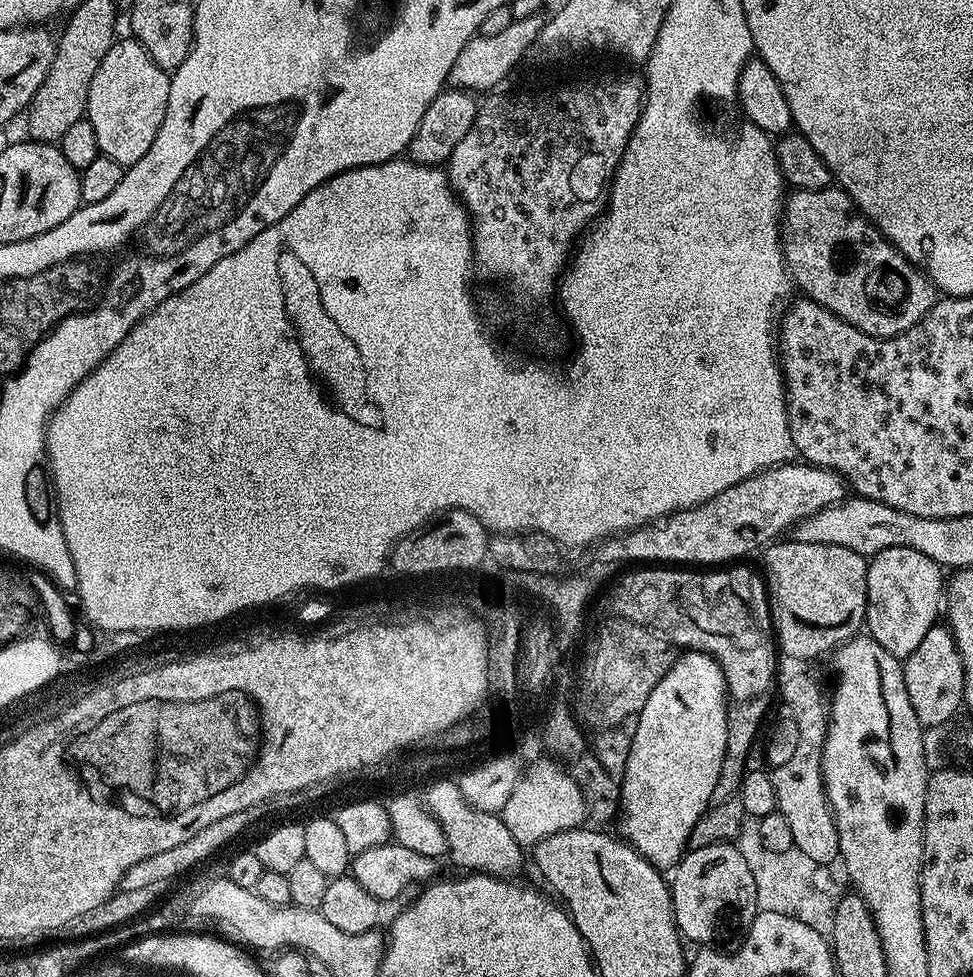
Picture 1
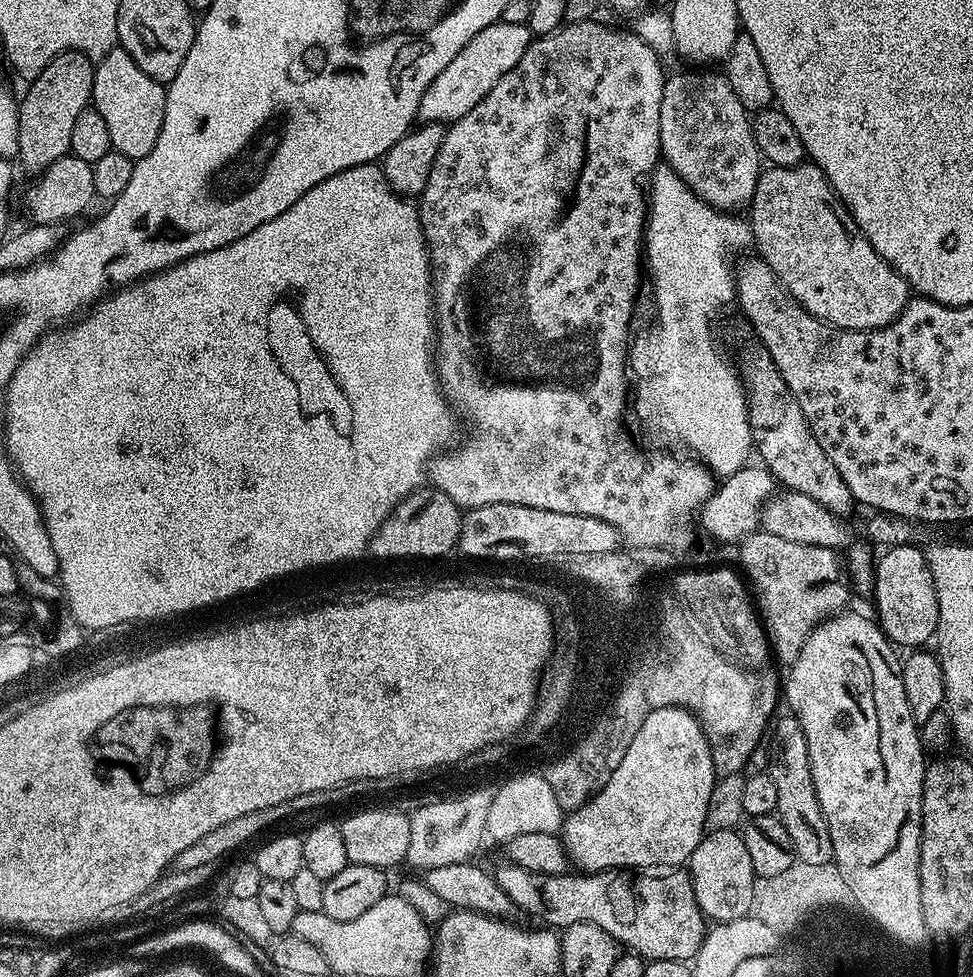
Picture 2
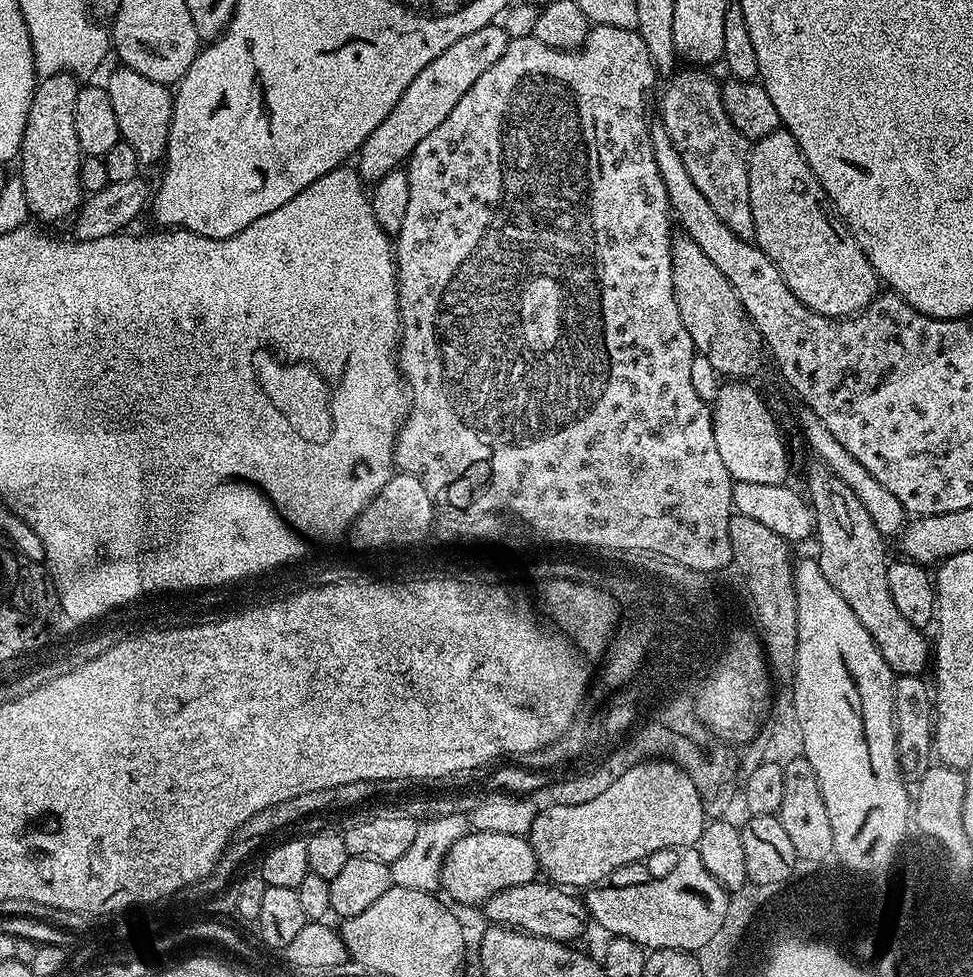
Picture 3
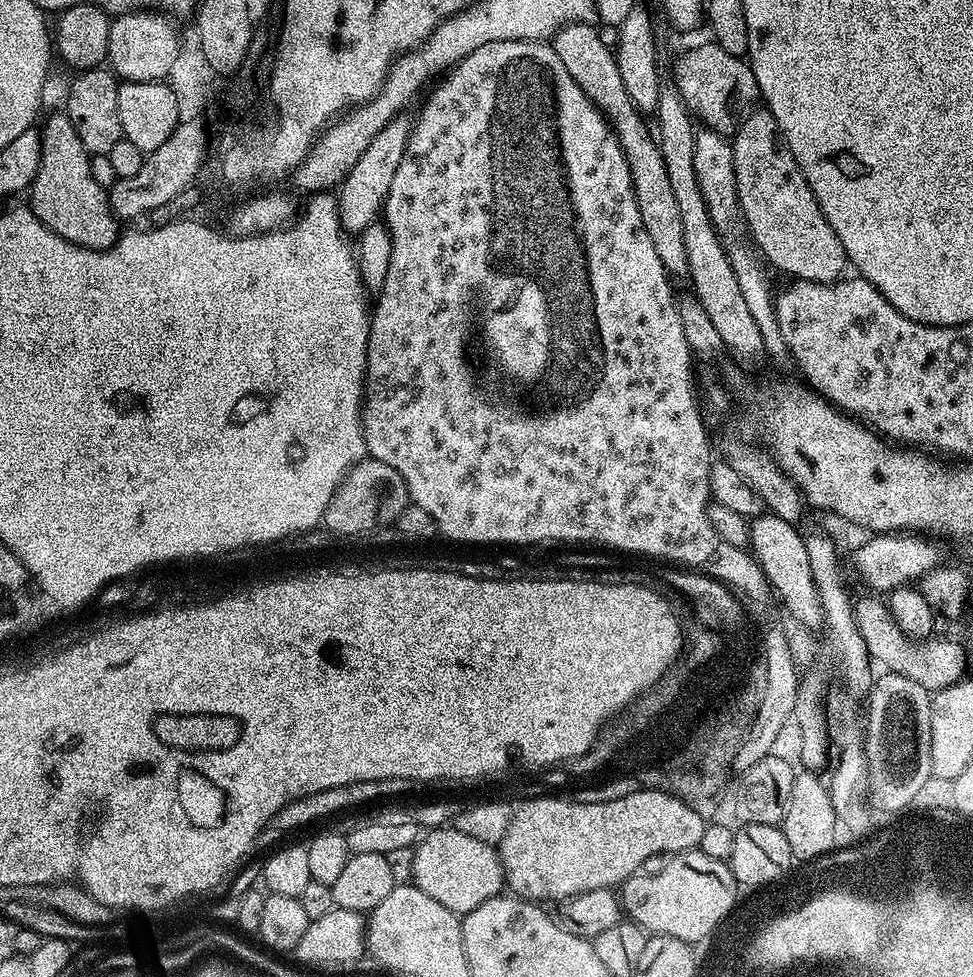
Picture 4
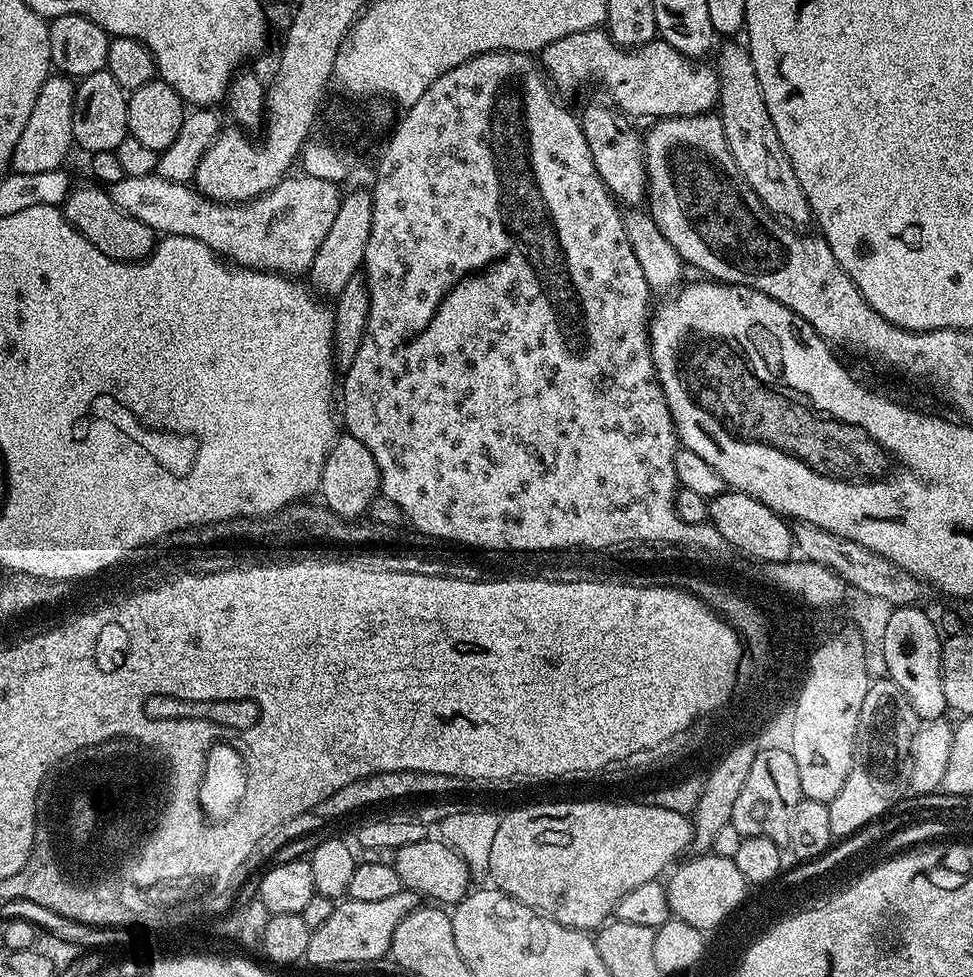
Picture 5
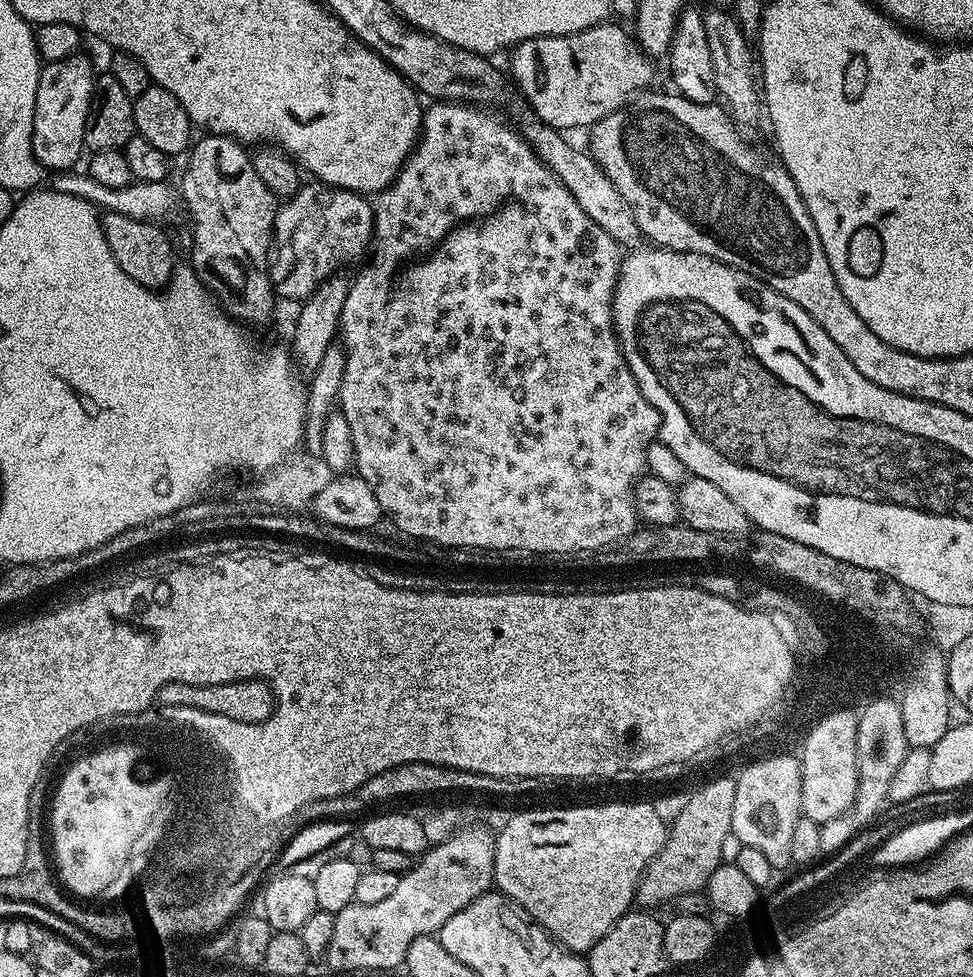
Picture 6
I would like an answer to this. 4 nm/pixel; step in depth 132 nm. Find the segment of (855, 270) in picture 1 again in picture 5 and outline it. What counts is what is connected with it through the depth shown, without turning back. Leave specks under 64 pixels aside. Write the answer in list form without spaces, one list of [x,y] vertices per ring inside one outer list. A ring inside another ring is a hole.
[[[724,42],[720,57],[714,61],[716,75],[720,78],[718,115],[726,130],[726,142],[742,178],[758,194],[768,211],[781,221],[792,226],[809,223],[812,211],[806,194],[794,174],[794,166],[774,130],[770,110],[766,110],[766,98],[762,98],[762,86],[758,86],[758,74],[754,74],[754,62],[743,43]]]

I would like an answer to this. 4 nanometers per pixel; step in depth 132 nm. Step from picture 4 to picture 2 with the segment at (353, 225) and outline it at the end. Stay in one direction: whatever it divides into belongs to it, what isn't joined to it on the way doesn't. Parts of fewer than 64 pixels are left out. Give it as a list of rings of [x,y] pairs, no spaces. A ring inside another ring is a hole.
[[[501,19],[495,24],[486,26],[486,30],[478,30],[462,50],[458,50],[450,66],[430,82],[426,94],[422,94],[422,102],[418,106],[418,117],[426,124],[449,125],[452,121],[462,118],[462,114],[470,114],[490,90],[514,66],[518,66],[518,58],[526,54],[526,50],[534,39],[533,32],[527,24],[515,24]]]

